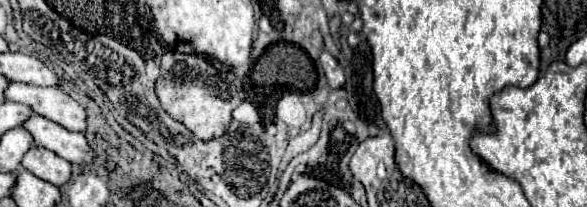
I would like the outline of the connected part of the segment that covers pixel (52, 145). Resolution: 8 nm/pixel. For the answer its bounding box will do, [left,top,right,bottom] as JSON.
[22,115,94,163]

